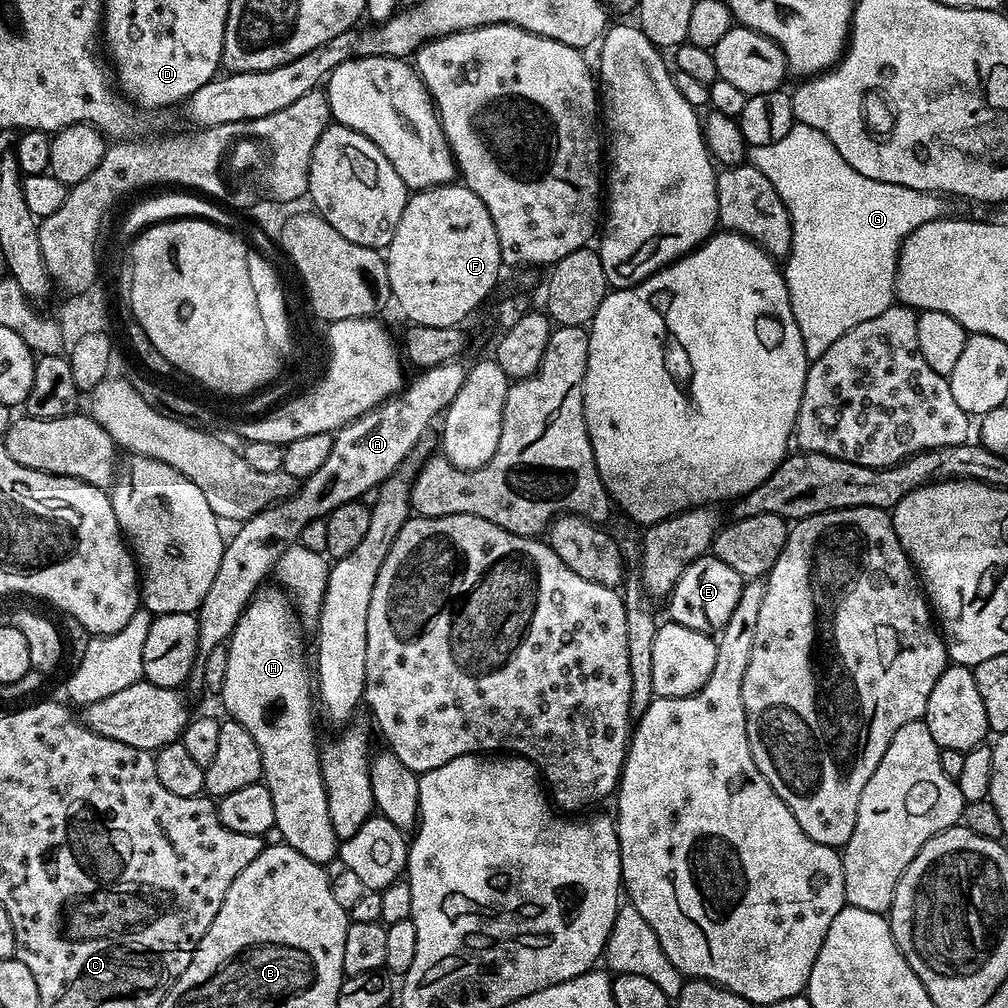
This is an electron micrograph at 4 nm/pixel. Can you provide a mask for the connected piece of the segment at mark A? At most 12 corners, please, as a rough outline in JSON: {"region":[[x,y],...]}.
{"region":[[447,360],[332,438],[330,458],[227,537],[194,615],[197,657],[232,635],[310,522],[396,473],[454,394]]}

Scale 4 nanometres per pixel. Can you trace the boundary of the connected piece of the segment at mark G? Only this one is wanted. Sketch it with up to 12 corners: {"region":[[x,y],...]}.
{"region":[[812,124],[746,156],[790,214],[809,361],[896,295],[945,197],[874,182]]}

